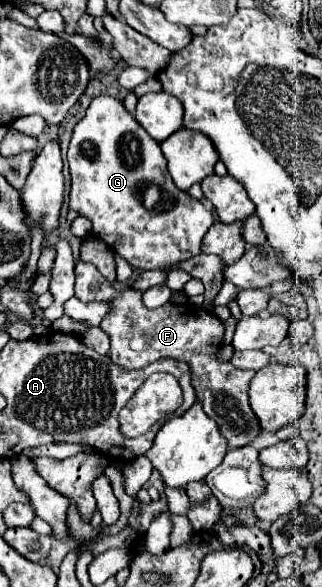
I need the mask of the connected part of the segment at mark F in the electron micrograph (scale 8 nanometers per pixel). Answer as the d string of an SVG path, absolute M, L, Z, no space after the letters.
M86 261L76 263L76 297L80 301L106 301L110 303L110 313L100 323L110 335L112 347L110 347L110 359L118 363L124 369L142 369L148 363L162 359L162 357L174 357L180 361L186 361L192 371L192 387L198 393L198 399L202 401L202 407L206 415L210 415L222 435L226 437L230 449L248 445L258 433L258 419L254 419L254 413L248 403L248 385L254 377L254 371L242 371L236 369L232 363L222 363L216 359L216 351L222 345L224 325L206 309L192 305L192 303L166 303L158 309L148 309L142 303L142 293L134 289L116 289L112 283L108 283L102 273Z

